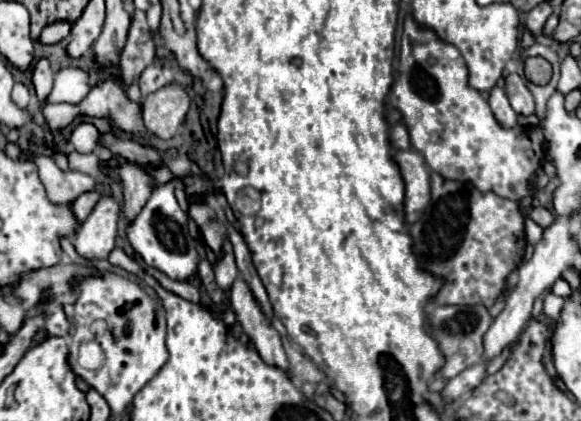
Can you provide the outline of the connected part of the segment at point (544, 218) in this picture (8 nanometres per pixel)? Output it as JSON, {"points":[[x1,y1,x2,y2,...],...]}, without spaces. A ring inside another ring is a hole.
{"points":[[535,207,535,209,531,209,529,217,531,217,537,225,541,225,541,227,549,227,549,223,553,223,553,213,551,213,549,209,545,209,545,207]]}

